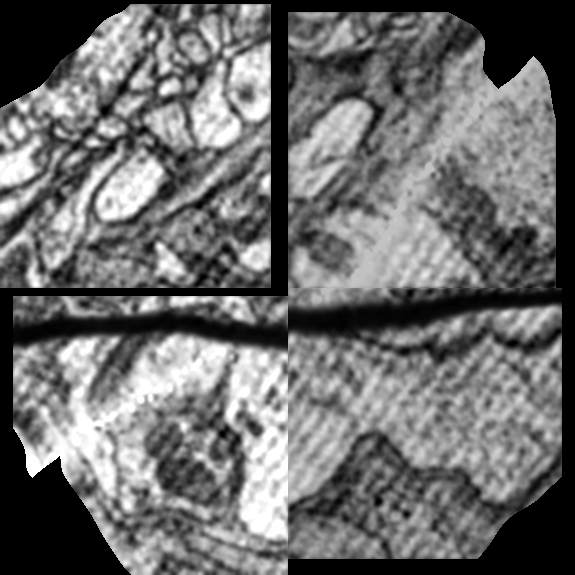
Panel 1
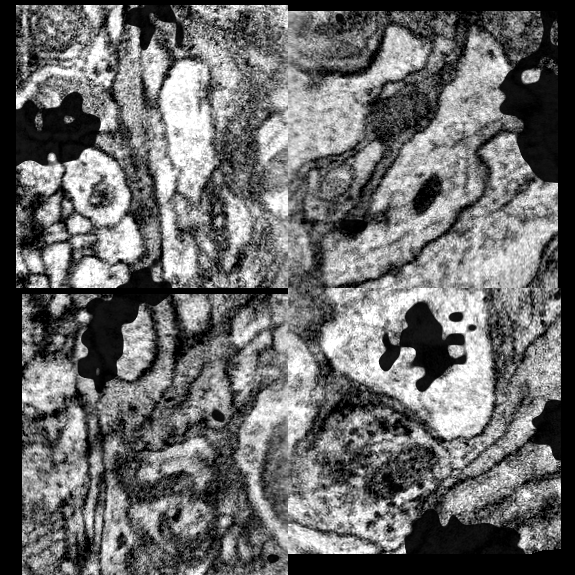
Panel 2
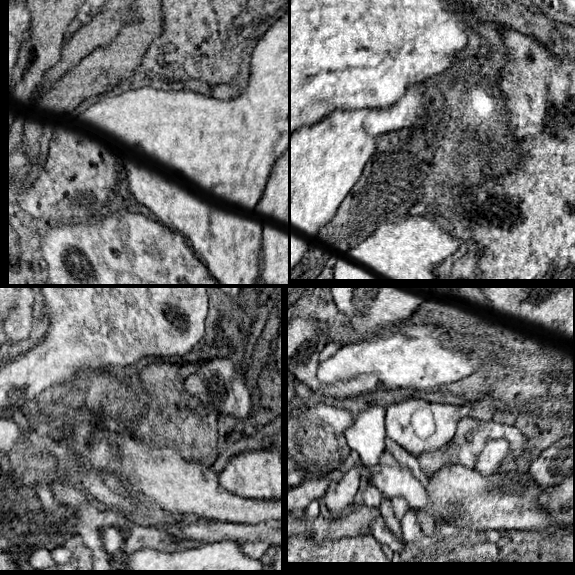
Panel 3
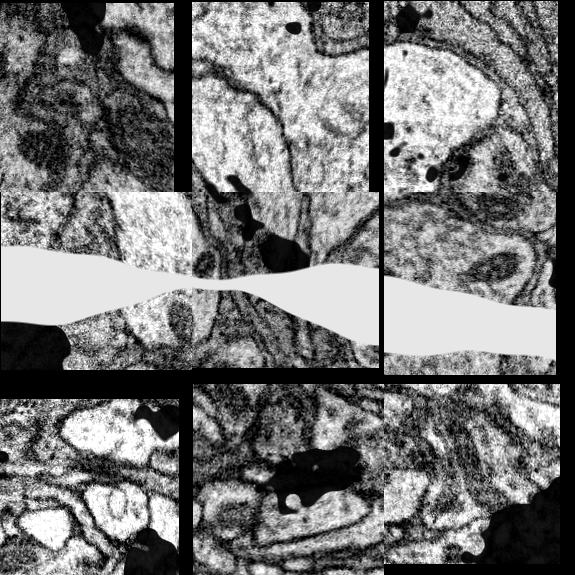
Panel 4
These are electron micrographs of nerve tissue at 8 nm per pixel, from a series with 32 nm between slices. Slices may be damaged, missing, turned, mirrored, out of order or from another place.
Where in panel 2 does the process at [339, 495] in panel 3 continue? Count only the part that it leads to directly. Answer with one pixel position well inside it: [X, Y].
[89, 276]

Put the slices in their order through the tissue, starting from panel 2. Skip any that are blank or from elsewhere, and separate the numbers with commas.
2, 1, 4, 3

